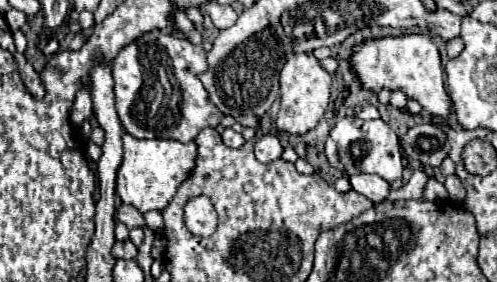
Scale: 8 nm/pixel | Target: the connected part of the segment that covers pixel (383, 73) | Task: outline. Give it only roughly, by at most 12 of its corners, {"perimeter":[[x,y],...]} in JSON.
{"perimeter":[[428,35],[366,41],[352,63],[362,87],[402,89],[448,117],[440,53]]}

